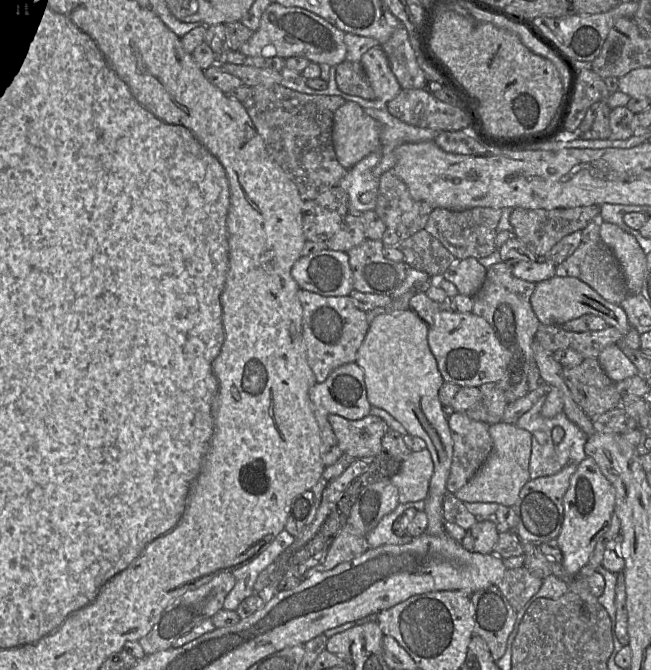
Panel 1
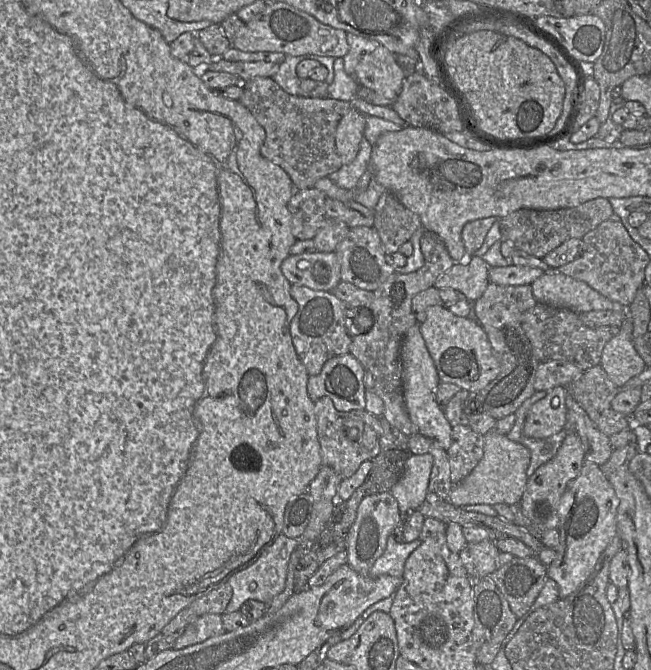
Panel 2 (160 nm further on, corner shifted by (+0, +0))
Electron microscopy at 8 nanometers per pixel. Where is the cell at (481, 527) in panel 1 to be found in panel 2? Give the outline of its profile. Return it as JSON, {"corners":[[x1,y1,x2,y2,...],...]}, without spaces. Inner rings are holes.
{"corners":[[487,539,477,543,467,543,459,552,459,557,472,579,482,579,497,570,499,552,495,540]]}

